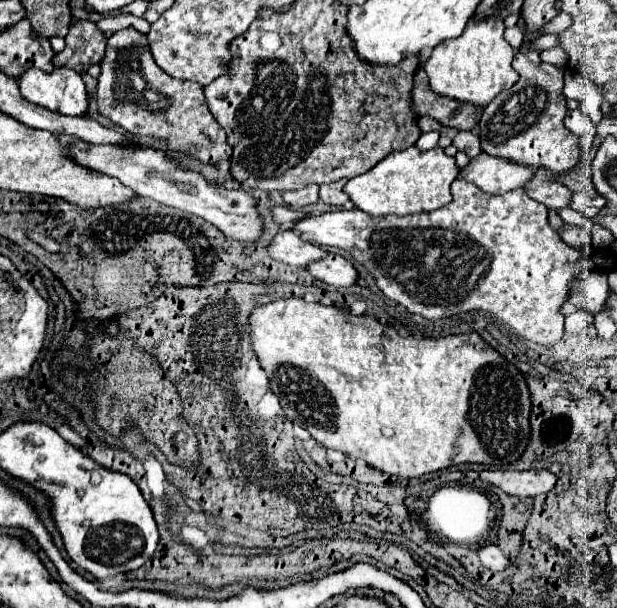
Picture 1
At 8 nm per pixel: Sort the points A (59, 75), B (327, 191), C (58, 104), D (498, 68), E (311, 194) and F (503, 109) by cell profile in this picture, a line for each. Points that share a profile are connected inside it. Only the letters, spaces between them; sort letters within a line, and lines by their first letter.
A C
B
D
E
F

